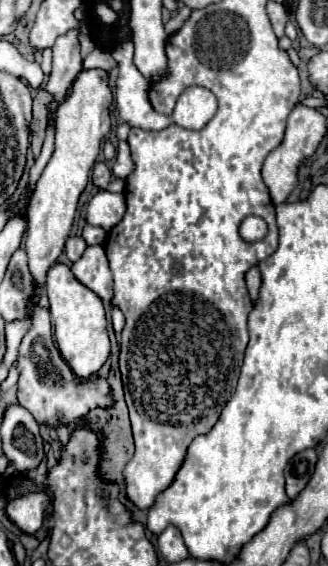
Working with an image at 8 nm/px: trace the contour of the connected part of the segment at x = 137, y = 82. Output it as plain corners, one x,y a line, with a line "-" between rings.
124,41
112,51
114,61
118,63
118,79
114,95
118,95
118,113
124,123
138,129
148,131
160,131
172,123
170,117
160,115
154,111
148,99
148,81
142,77
142,73
136,69
132,57
134,57
134,43

